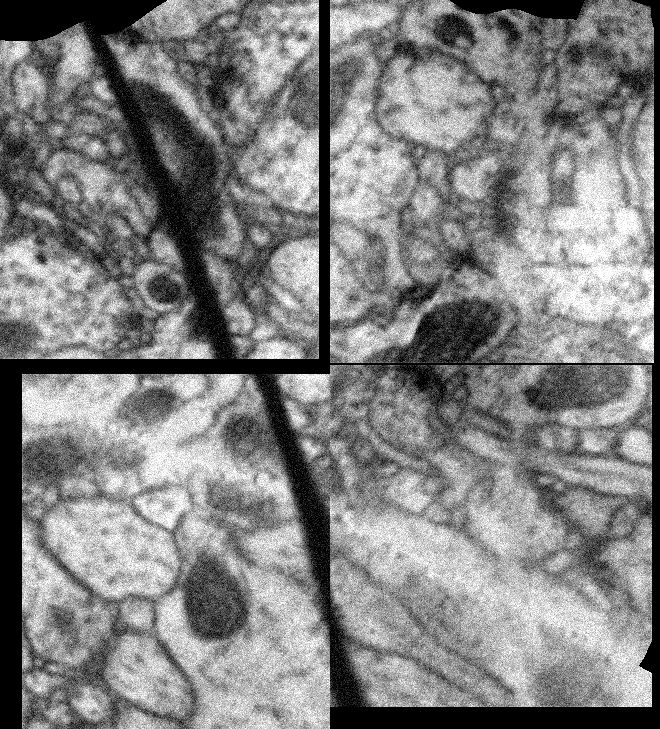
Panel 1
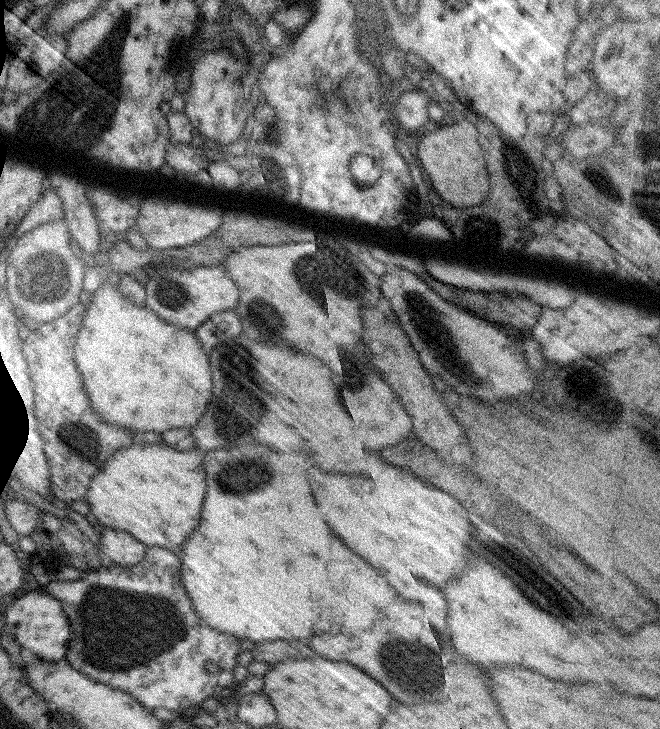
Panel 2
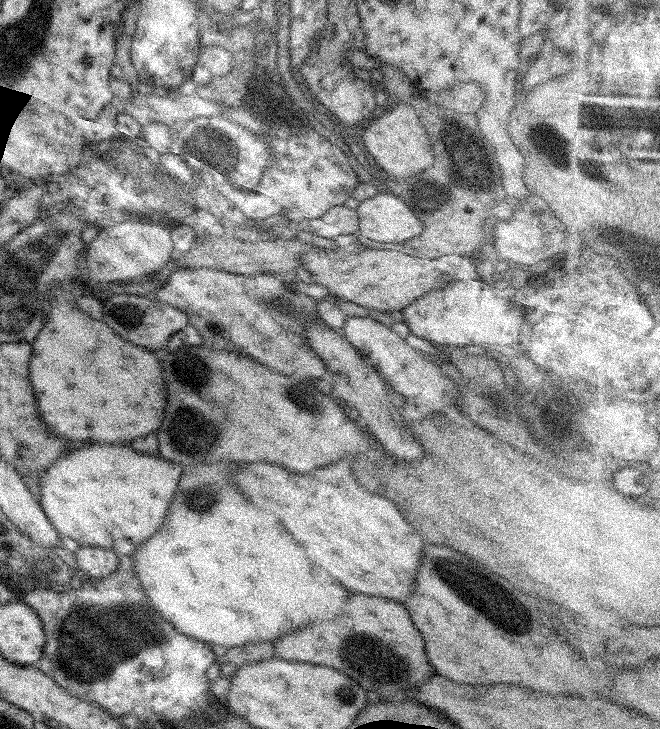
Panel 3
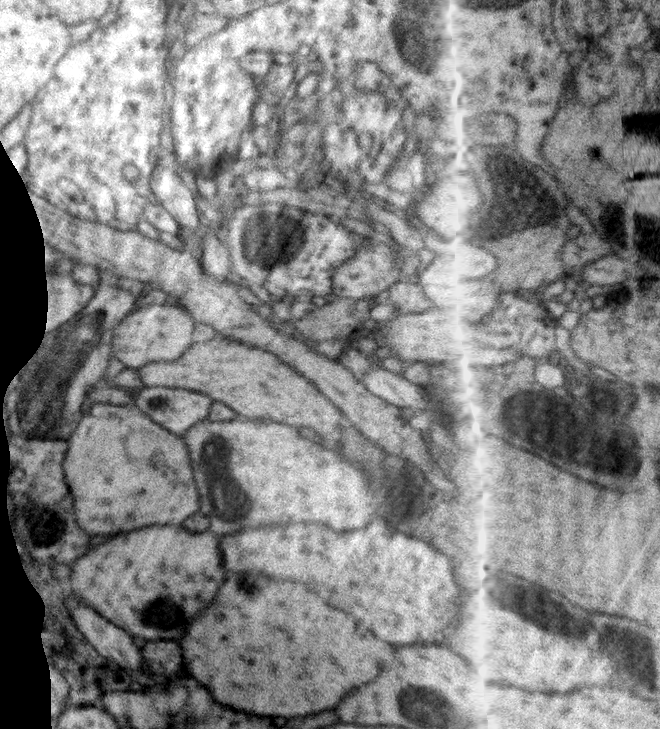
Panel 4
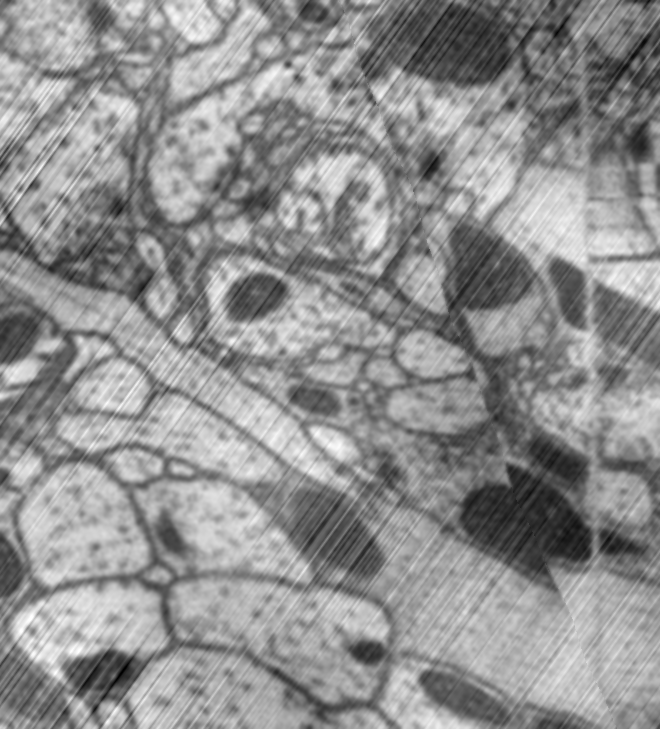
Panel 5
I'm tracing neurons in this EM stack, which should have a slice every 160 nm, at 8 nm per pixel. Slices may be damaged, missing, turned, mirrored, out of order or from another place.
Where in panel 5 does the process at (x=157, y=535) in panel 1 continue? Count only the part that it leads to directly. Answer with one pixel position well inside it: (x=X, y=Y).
(x=76, y=524)

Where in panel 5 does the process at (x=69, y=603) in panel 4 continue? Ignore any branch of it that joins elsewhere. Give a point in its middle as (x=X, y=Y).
(x=82, y=717)

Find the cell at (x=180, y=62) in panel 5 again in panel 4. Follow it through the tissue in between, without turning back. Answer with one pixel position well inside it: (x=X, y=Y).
(x=233, y=2)

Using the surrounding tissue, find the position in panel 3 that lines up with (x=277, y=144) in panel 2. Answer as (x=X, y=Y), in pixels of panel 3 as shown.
(x=221, y=122)

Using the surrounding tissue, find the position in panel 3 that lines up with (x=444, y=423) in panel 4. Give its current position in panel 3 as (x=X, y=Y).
(x=404, y=369)

